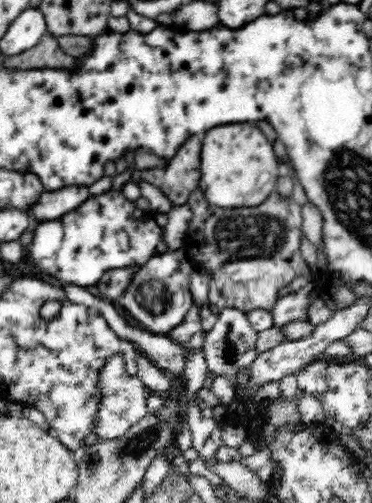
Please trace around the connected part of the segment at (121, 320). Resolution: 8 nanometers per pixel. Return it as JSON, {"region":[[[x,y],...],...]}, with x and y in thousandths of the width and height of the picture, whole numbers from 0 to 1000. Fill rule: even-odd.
{"region":[[[161,559],[161,573],[172,579],[169,590],[159,596],[126,596],[126,600],[116,602],[110,608],[110,616],[105,616],[105,626],[126,638],[137,636],[142,630],[151,630],[164,616],[164,610],[175,600],[199,604],[199,606],[228,606],[231,610],[245,612],[253,620],[266,620],[274,630],[288,638],[288,644],[298,650],[298,656],[336,676],[339,680],[352,680],[363,686],[368,694],[376,696],[379,702],[392,704],[392,708],[422,726],[427,732],[438,736],[449,736],[454,744],[476,755],[484,755],[492,750],[492,736],[497,728],[497,708],[495,692],[487,684],[473,682],[454,670],[444,666],[422,666],[403,662],[395,656],[374,654],[374,650],[363,646],[352,646],[344,642],[331,628],[320,622],[320,616],[309,610],[309,600],[288,598],[277,590],[263,590],[228,571],[212,571],[207,567],[196,567],[194,563],[175,563],[175,559]]]}

